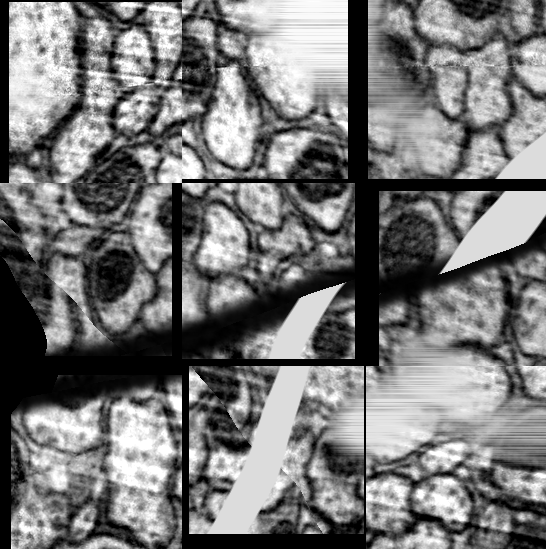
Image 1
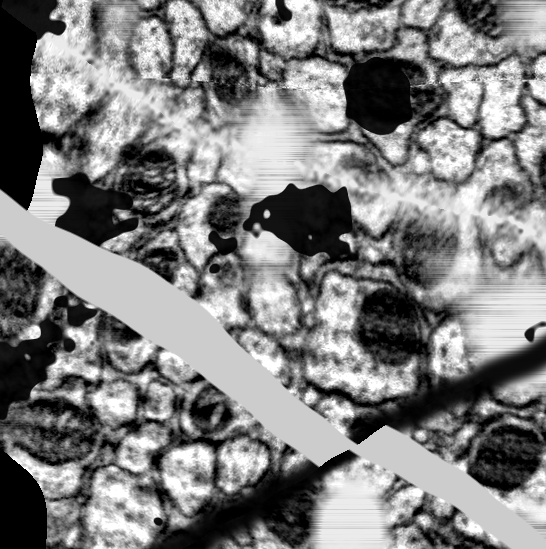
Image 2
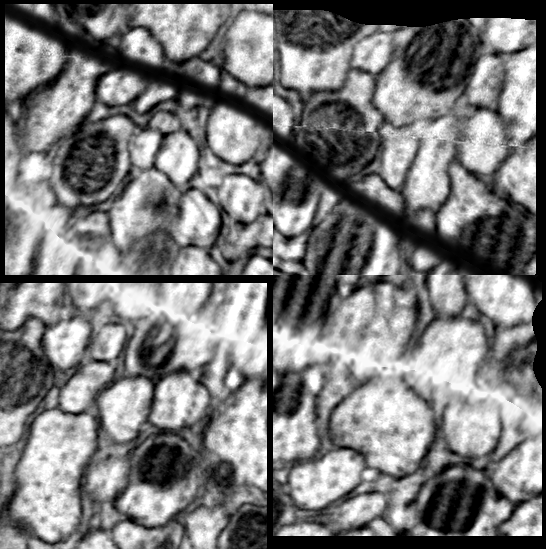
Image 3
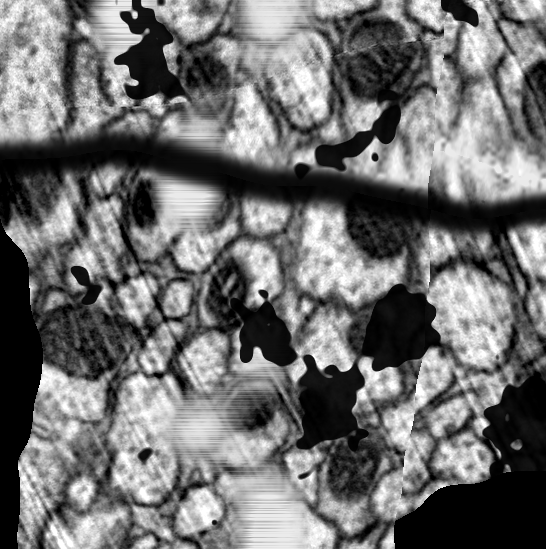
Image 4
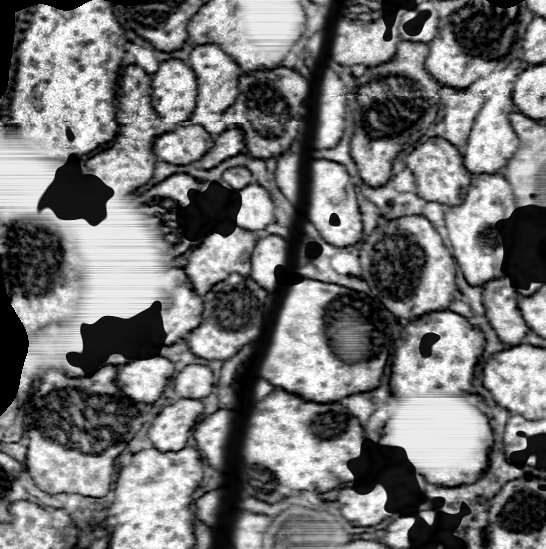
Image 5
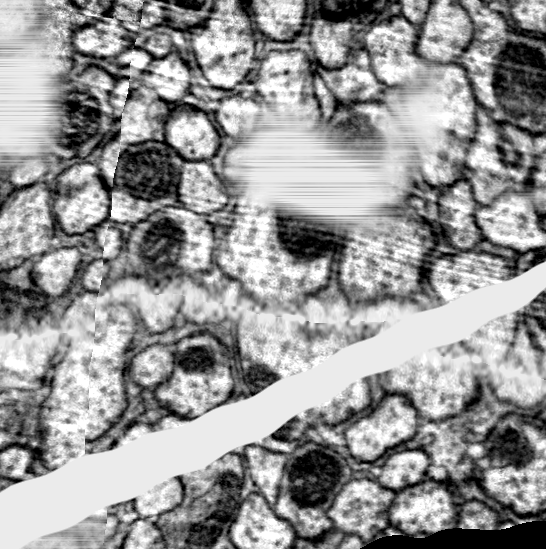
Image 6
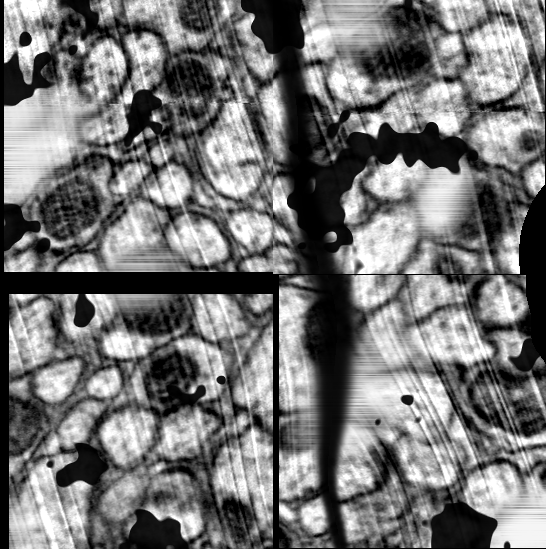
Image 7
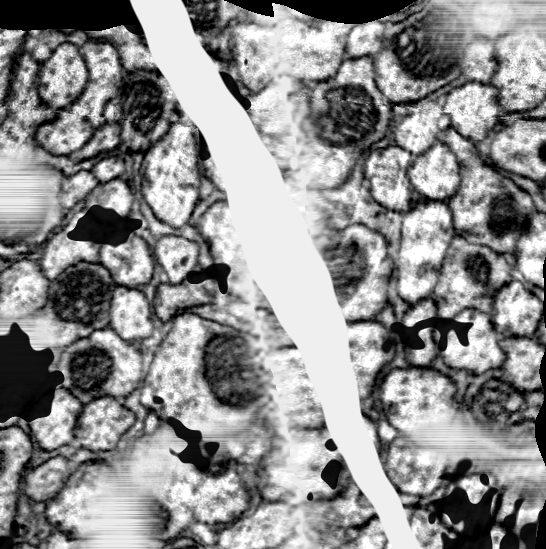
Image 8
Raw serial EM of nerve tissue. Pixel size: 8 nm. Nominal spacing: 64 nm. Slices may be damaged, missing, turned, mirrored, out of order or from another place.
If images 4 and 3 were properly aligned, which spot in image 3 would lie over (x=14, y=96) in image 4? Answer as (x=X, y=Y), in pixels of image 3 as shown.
(x=13, y=39)

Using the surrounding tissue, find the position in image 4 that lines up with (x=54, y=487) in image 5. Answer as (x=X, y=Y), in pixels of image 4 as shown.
(x=56, y=414)

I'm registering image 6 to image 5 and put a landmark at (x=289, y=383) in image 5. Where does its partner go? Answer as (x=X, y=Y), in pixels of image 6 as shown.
(x=255, y=280)

